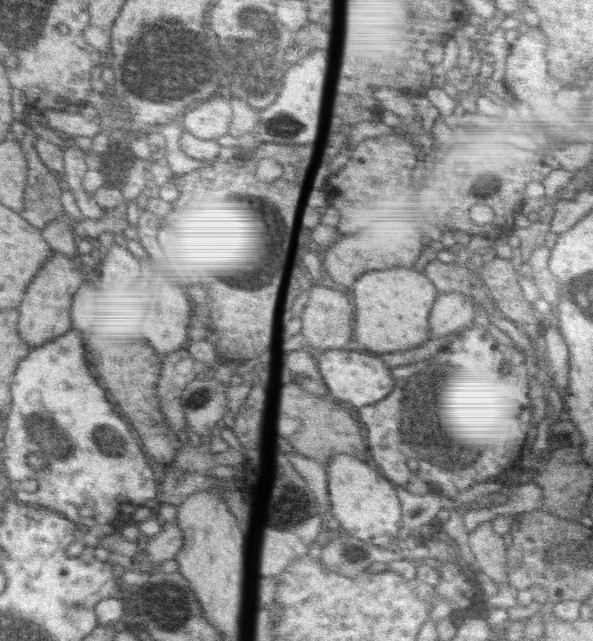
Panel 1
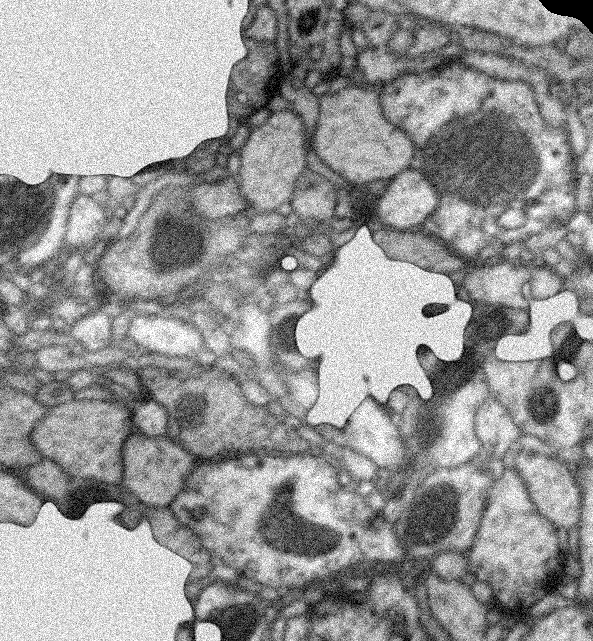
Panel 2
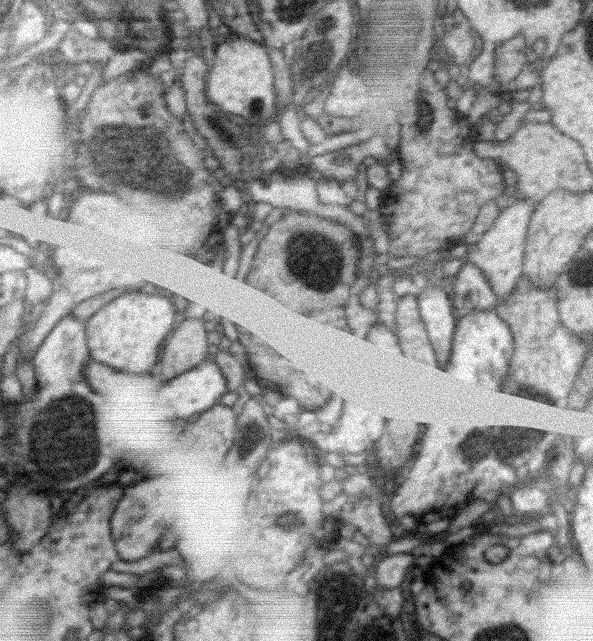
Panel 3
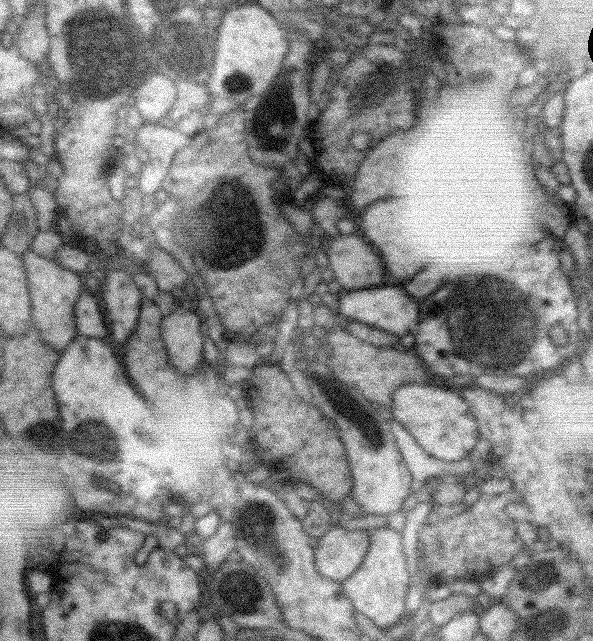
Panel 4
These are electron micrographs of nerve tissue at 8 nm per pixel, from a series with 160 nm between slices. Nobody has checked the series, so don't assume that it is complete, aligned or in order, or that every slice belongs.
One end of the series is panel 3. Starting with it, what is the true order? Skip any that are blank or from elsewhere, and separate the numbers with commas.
3, 4, 1, 2

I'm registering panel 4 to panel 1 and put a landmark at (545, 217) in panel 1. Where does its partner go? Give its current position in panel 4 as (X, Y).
(538, 105)

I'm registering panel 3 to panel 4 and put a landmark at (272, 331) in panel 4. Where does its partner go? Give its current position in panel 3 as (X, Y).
(279, 396)

